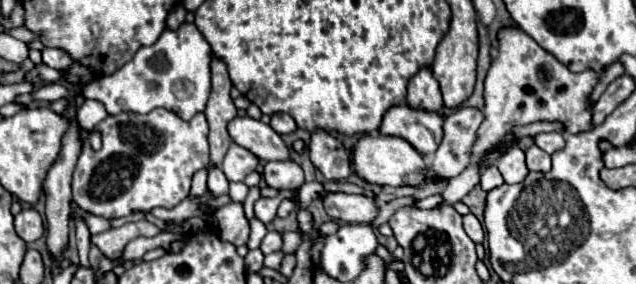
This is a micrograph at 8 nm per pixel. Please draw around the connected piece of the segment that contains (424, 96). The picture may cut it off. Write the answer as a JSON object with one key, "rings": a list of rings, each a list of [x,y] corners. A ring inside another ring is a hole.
{"rings":[[[430,66],[420,68],[408,82],[408,98],[406,102],[412,108],[424,108],[432,112],[440,112],[442,96],[440,96],[440,86],[432,74]]]}

